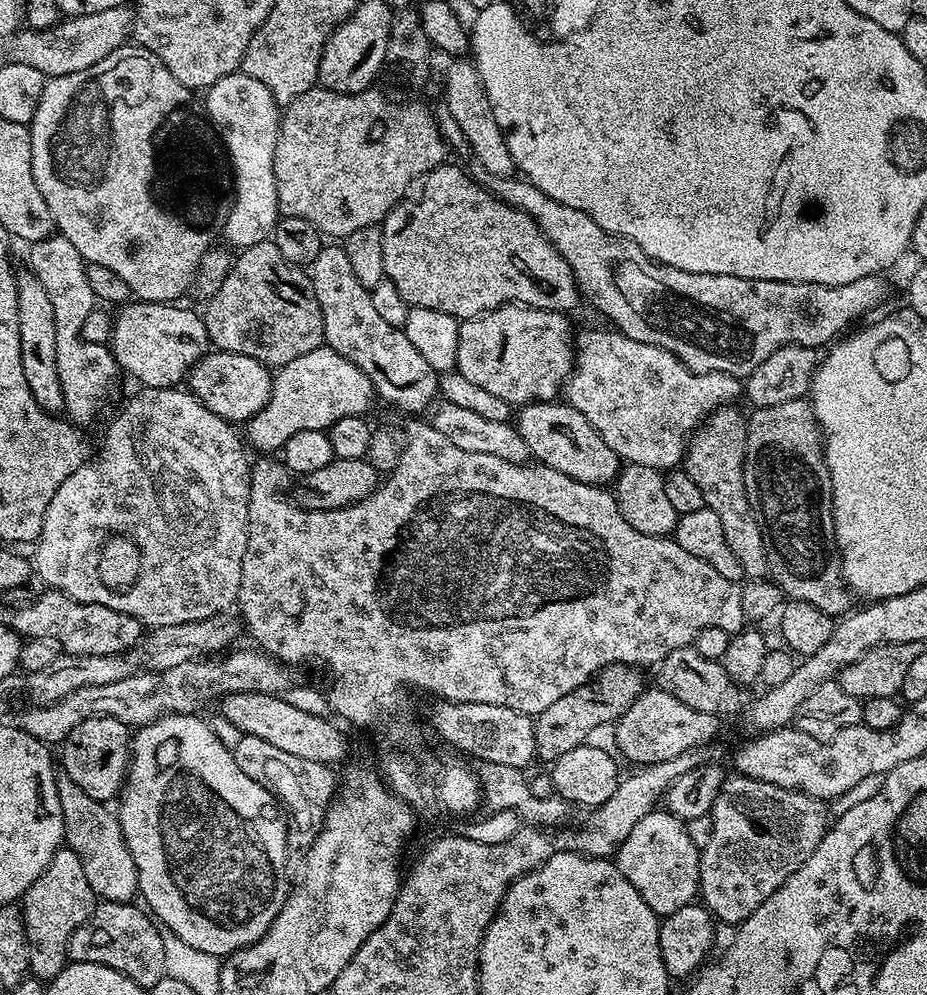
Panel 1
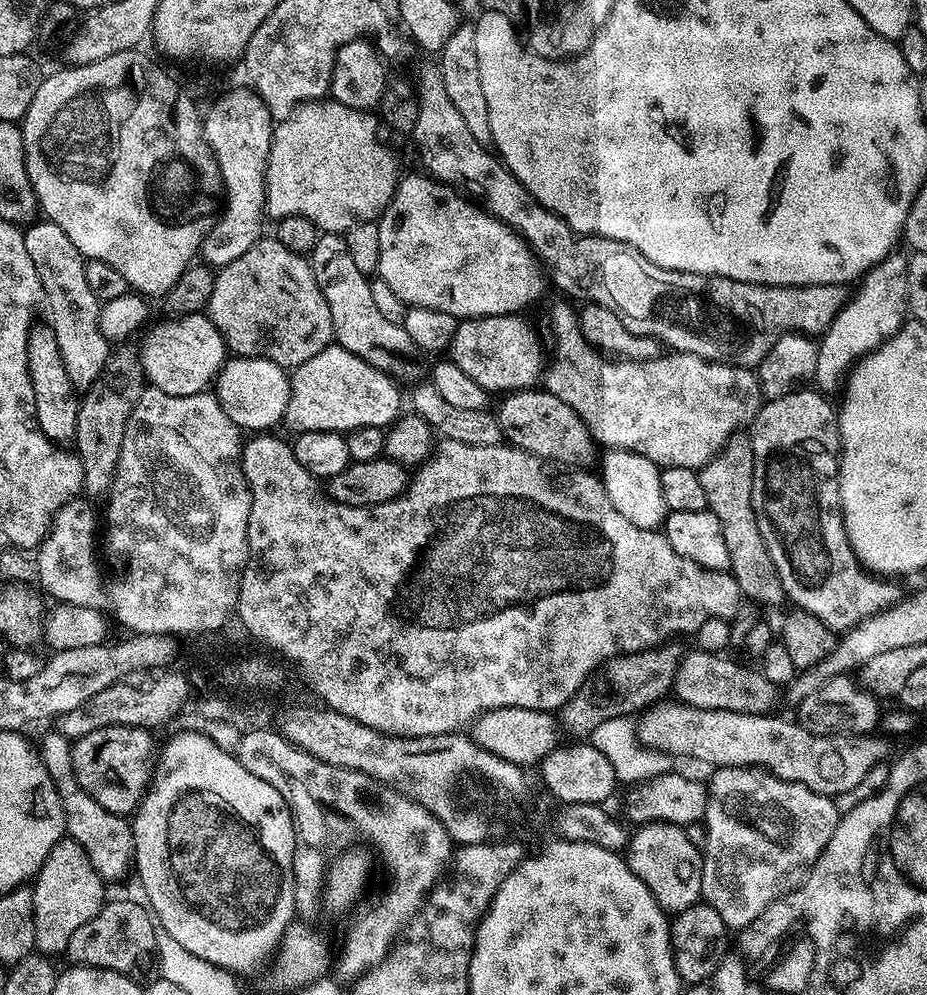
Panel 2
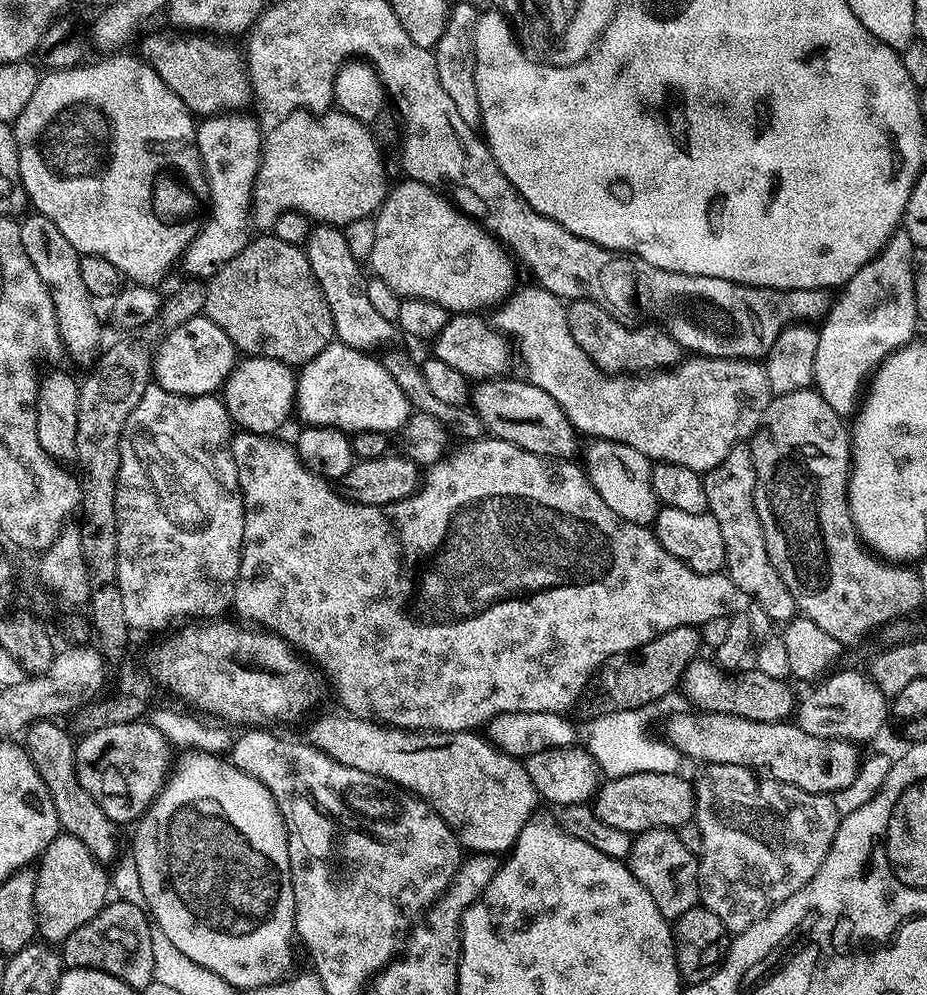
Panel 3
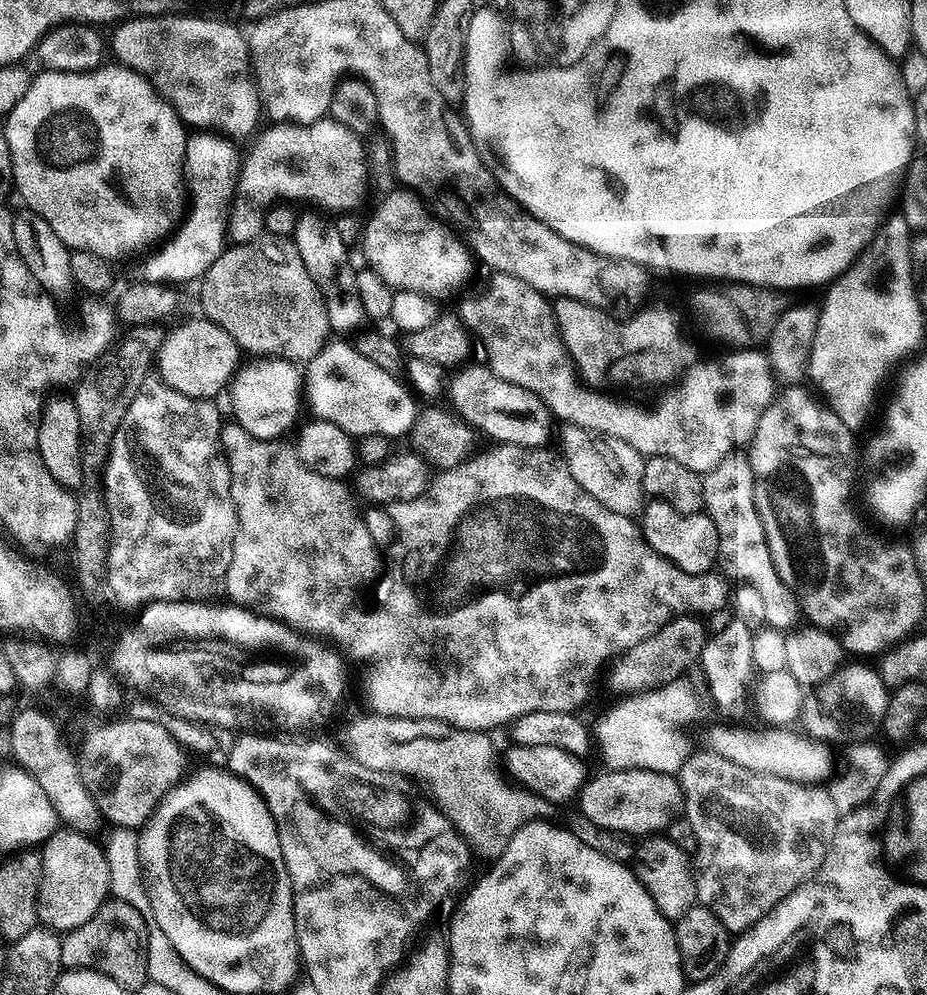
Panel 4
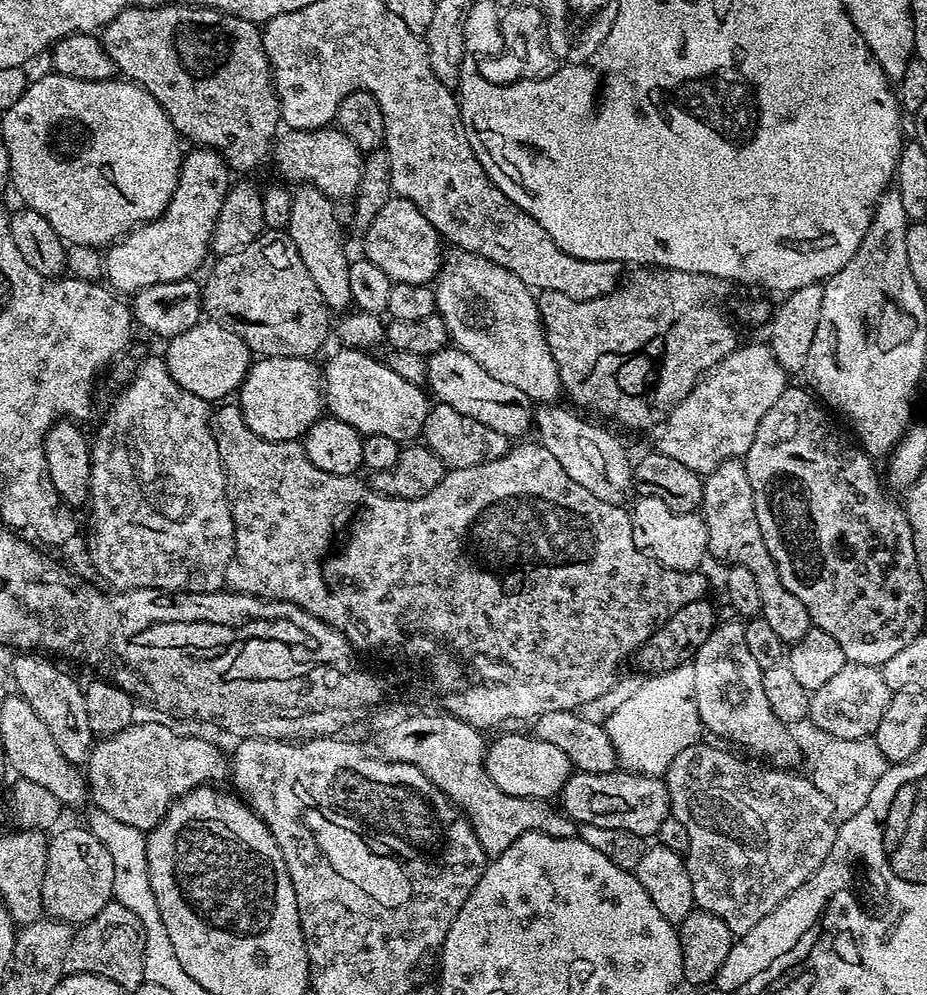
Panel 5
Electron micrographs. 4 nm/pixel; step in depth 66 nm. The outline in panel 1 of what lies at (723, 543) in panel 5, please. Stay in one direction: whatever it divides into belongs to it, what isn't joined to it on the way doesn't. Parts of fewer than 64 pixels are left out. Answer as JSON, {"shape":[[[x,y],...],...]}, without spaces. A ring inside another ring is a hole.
{"shape":[[[736,406],[716,408],[712,413],[696,425],[695,432],[686,440],[686,451],[682,461],[685,472],[694,478],[698,490],[702,490],[704,507],[714,510],[718,514],[718,522],[722,522],[722,534],[726,534],[726,543],[730,550],[734,550],[734,556],[738,562],[742,562],[742,570],[748,580],[763,580],[769,575],[768,555],[762,538],[762,530],[754,518],[754,510],[748,501],[746,494],[746,482],[744,481],[744,452],[748,449],[748,421],[745,413],[740,413]]]}

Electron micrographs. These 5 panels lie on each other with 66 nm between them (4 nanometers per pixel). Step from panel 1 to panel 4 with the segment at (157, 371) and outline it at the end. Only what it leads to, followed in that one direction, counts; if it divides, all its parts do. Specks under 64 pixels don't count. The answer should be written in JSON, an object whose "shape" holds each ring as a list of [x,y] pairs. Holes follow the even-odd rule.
{"shape":[[[197,318],[180,324],[169,331],[164,341],[159,345],[155,357],[155,367],[160,367],[159,379],[169,384],[178,394],[186,394],[195,400],[212,400],[220,391],[229,387],[230,381],[236,375],[241,363],[240,347],[219,328],[214,322]]]}

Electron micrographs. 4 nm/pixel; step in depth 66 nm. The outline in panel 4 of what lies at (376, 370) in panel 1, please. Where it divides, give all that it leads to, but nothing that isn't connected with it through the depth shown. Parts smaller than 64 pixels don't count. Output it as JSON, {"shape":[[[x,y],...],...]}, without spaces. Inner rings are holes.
{"shape":[[[301,215],[296,221],[295,242],[298,246],[298,254],[302,254],[302,262],[306,262],[306,270],[310,270],[310,278],[314,278],[314,286],[318,286],[322,290],[322,298],[326,302],[326,314],[330,318],[330,326],[332,332],[336,334],[344,334],[340,332],[359,333],[364,322],[366,323],[366,315],[362,302],[355,296],[356,290],[356,272],[352,268],[352,260],[348,257],[348,244],[344,241],[344,236],[332,224],[327,224],[323,220],[325,217],[320,216],[304,216]]]}

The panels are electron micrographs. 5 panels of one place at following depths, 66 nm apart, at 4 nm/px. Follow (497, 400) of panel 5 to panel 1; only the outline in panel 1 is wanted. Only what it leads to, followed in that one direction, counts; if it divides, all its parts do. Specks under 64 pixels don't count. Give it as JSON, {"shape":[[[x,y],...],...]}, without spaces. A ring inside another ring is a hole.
{"shape":[[[537,402],[523,405],[514,425],[531,455],[547,468],[558,470],[578,482],[608,486],[620,475],[620,457],[602,442],[598,430],[586,422],[581,412],[567,402]]]}

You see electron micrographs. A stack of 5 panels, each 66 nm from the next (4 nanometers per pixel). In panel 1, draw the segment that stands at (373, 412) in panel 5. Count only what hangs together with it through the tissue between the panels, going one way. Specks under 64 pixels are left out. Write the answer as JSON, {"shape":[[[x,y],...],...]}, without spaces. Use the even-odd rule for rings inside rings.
{"shape":[[[321,346],[284,364],[272,376],[272,396],[261,412],[246,422],[246,440],[260,451],[257,453],[279,453],[286,438],[298,434],[298,430],[327,430],[343,416],[364,416],[372,400],[374,389],[370,378],[333,348]]]}

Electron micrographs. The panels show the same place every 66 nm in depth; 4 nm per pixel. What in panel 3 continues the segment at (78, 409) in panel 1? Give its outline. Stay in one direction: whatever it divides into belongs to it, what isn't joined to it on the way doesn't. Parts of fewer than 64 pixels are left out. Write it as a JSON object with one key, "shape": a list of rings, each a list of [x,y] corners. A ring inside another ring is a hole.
{"shape":[[[39,214],[25,215],[19,221],[20,241],[26,258],[30,258],[30,266],[38,270],[41,284],[48,287],[52,299],[52,309],[56,315],[54,321],[55,331],[60,331],[60,340],[64,348],[76,360],[91,361],[101,351],[100,344],[100,316],[96,313],[97,306],[94,299],[87,292],[86,285],[82,282],[79,262],[81,253],[77,252],[70,242],[50,218]],[[28,216],[28,217],[27,217]],[[25,219],[25,220],[24,220]]]}

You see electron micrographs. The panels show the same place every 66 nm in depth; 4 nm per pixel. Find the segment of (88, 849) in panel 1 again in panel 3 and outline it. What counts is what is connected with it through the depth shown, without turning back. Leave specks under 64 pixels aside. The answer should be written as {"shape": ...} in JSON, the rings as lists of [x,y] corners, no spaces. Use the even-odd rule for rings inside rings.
{"shape":[[[51,719],[37,720],[29,724],[23,733],[22,740],[28,749],[28,756],[46,782],[52,795],[54,806],[58,810],[61,829],[67,835],[86,842],[90,854],[96,863],[111,866],[120,852],[121,829],[106,814],[102,814],[102,806],[82,790],[76,773],[76,744],[67,727],[59,728],[59,723]]]}

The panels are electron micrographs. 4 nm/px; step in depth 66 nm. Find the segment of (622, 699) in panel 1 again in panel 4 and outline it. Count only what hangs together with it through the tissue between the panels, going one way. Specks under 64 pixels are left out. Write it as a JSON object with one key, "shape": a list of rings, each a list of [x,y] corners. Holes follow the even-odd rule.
{"shape":[[[692,614],[676,616],[669,624],[650,634],[650,638],[642,638],[638,646],[630,646],[630,650],[611,661],[607,669],[609,690],[617,692],[617,697],[625,698],[654,691],[681,679],[685,675],[684,671],[699,661],[709,637],[710,633],[703,619]]]}

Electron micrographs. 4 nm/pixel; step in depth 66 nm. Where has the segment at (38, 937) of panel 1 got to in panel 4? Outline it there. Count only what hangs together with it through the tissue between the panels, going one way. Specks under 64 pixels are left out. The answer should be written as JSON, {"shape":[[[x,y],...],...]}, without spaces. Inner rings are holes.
{"shape":[[[60,826],[39,849],[40,889],[36,899],[36,918],[43,927],[57,934],[74,930],[82,926],[82,922],[90,922],[112,891],[105,849],[92,840],[95,839],[89,833]]]}

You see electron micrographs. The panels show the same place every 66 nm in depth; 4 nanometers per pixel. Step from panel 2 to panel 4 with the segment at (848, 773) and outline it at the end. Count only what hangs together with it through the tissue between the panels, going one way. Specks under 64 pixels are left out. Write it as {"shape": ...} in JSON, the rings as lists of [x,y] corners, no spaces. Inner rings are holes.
{"shape":[[[716,724],[708,732],[707,751],[730,762],[738,762],[738,766],[746,766],[746,770],[774,774],[799,784],[820,786],[833,779],[832,767],[836,760],[832,757],[833,749],[823,740],[814,740],[803,731],[789,730],[787,727],[759,727],[735,728],[732,724]]]}

